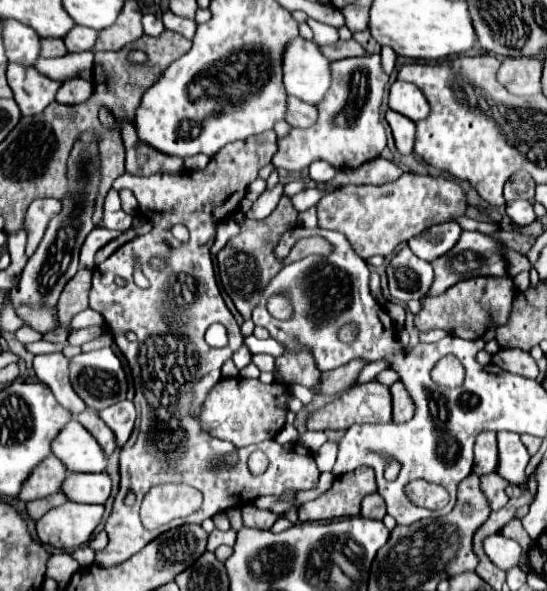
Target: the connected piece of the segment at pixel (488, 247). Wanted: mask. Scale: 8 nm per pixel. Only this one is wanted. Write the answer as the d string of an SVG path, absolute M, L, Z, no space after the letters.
M463 230L461 238L459 238L459 244L455 244L455 248L451 248L451 252L447 252L447 256L441 256L439 260L433 260L431 266L435 270L435 280L433 280L431 292L427 296L439 296L447 288L451 288L453 284L461 282L463 278L507 276L507 264L505 264L505 258L501 254L499 242L491 236L487 236L487 234L469 232L469 230Z

